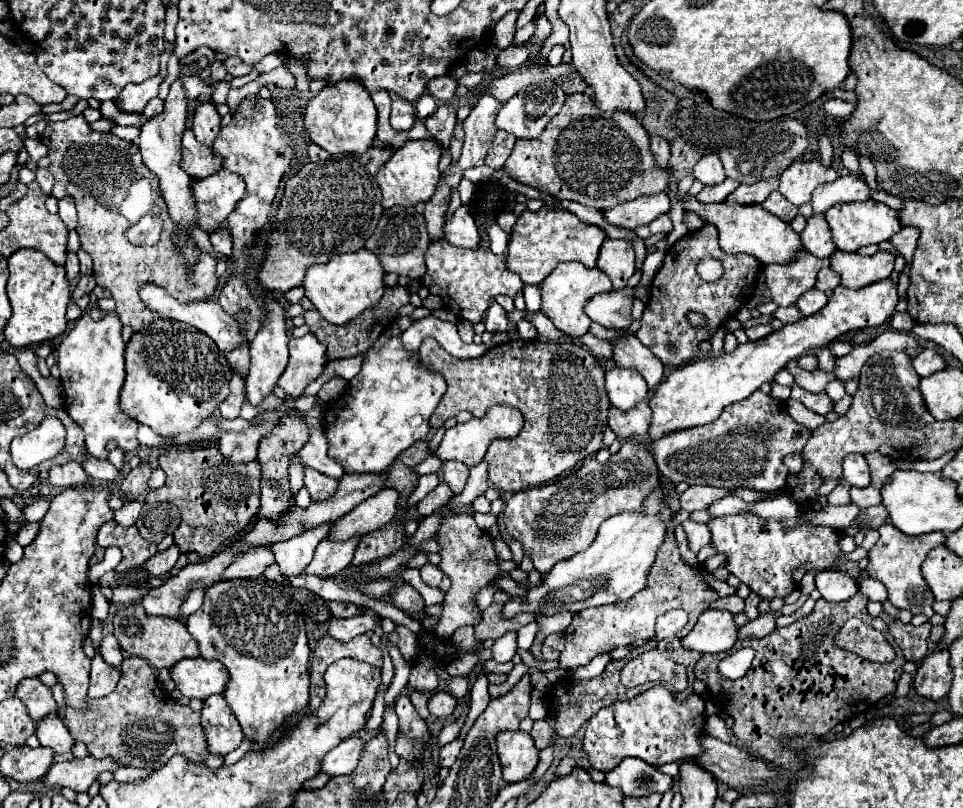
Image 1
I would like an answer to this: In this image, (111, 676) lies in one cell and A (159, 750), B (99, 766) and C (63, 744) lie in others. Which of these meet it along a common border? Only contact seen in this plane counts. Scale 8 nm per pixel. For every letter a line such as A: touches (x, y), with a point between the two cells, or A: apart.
A: touches (113, 689)
B: apart
C: apart

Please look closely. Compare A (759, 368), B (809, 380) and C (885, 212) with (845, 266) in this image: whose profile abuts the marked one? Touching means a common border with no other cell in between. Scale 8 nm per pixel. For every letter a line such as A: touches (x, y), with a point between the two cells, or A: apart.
A: touches (863, 287)
B: apart
C: touches (847, 251)

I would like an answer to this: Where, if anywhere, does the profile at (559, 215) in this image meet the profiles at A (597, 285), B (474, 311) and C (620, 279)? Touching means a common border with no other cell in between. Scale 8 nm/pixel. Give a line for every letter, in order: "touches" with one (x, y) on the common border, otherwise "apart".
A: touches (567, 261)
B: touches (512, 272)
C: touches (599, 251)

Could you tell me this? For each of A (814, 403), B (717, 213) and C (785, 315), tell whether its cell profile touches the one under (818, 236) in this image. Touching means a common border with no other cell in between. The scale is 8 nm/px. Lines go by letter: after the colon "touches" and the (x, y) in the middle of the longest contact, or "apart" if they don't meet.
A: apart
B: touches (800, 241)
C: apart

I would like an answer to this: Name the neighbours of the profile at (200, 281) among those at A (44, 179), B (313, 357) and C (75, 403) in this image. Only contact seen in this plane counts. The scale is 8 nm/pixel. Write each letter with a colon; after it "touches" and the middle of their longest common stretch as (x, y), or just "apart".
A: touches (53, 178)
B: apart
C: touches (119, 318)

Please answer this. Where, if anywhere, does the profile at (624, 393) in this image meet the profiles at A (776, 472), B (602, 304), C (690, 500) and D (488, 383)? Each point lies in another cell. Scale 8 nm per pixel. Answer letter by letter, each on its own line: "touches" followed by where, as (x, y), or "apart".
A: touches (628, 410)
B: apart
C: apart
D: touches (606, 390)

